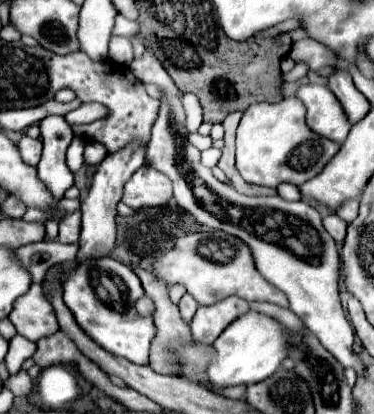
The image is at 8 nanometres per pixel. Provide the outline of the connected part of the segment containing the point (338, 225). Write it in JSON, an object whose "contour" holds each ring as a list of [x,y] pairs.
{"contour":[[[324,219],[324,227],[326,231],[332,235],[332,239],[336,243],[342,243],[346,237],[346,223],[342,223],[340,219]]]}

